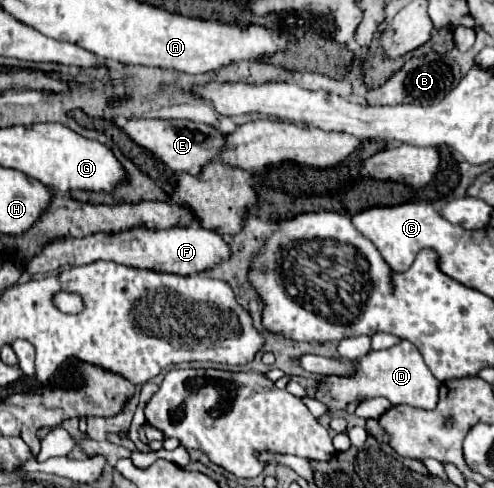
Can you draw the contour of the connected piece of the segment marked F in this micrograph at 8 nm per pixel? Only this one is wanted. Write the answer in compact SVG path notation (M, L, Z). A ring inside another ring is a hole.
M201 225L171 227L163 231L135 227L119 235L95 233L83 239L59 239L59 241L47 243L41 255L25 261L25 267L27 267L27 273L35 275L35 273L49 273L65 265L89 265L99 259L129 265L129 267L139 267L139 269L151 269L151 271L163 271L163 273L175 273L175 275L195 275L195 273L213 269L221 261L231 259L231 247L225 241L225 237Z

